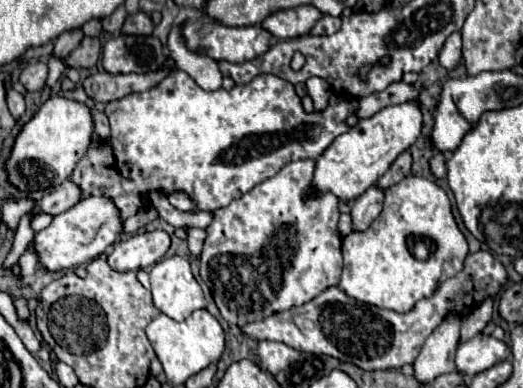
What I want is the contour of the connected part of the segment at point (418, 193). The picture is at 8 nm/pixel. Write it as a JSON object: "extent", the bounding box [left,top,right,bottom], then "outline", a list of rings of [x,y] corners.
{"extent":[339,177,467,313],"outline":[[[405,177],[397,185],[385,191],[385,203],[381,215],[371,223],[365,233],[351,233],[343,239],[343,275],[339,287],[353,299],[397,313],[407,313],[417,301],[431,297],[441,281],[457,275],[463,269],[467,255],[467,239],[459,231],[455,217],[451,213],[451,201],[435,181],[425,177]]]}

